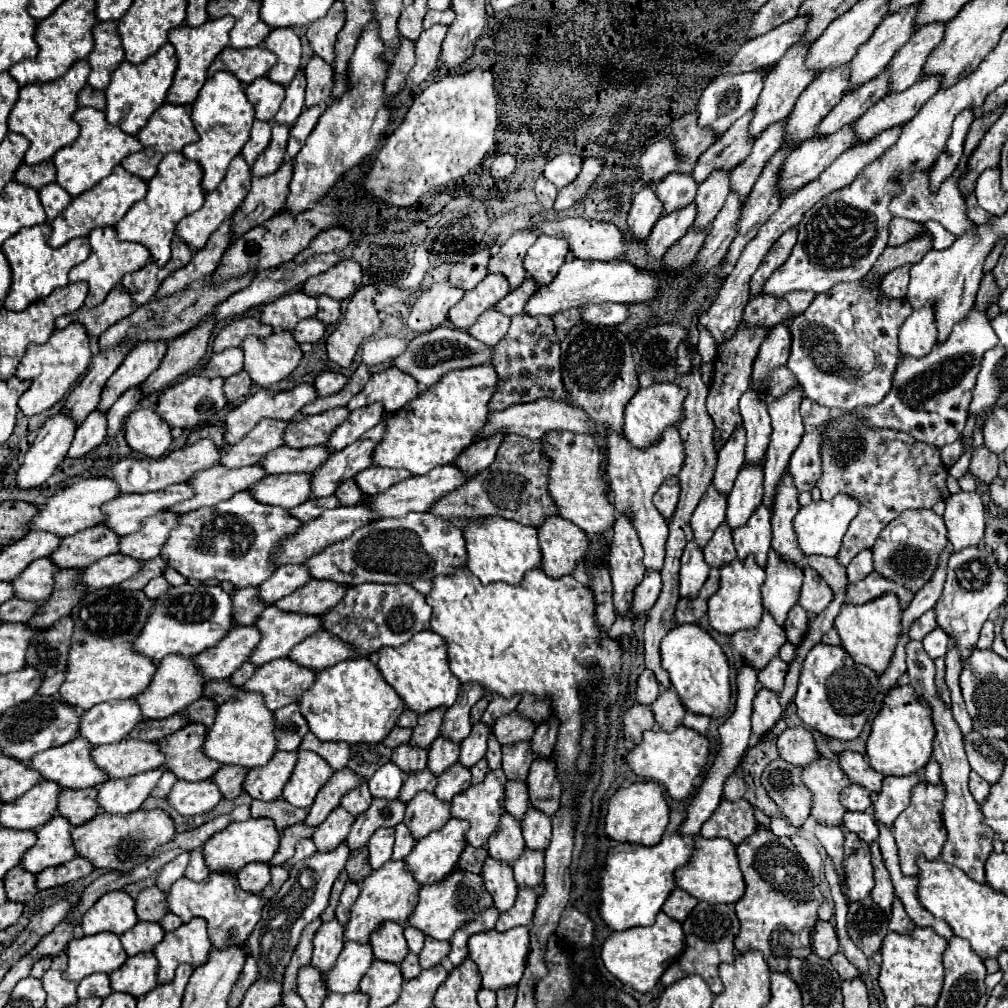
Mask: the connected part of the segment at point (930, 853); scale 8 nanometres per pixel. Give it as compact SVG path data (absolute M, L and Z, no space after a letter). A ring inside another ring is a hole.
M928 782L918 784L912 790L912 802L910 806L902 812L902 816L894 822L894 838L898 844L898 854L900 854L900 866L904 876L916 876L918 874L918 864L916 860L924 856L926 860L938 860L942 856L944 842L948 840L948 832L942 822L942 810L944 810L944 788L934 786Z

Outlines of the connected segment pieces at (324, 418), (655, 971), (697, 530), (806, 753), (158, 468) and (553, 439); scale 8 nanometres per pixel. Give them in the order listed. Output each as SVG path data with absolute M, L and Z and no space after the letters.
M334 408L322 414L314 416L304 416L294 422L290 422L284 438L286 446L290 448L306 448L306 446L316 446L316 444L326 444L330 440L330 434L344 422L348 420L350 410L348 408Z
M660 912L652 926L628 928L622 932L612 932L612 936L602 946L602 962L610 974L614 974L622 984L634 988L636 992L650 992L656 988L660 976L684 950L684 932L678 920L664 916Z
M710 486L700 498L700 504L696 506L690 518L694 542L698 544L698 548L704 548L710 542L716 528L724 522L724 516L726 516L726 496L720 496L716 488Z
M786 728L778 736L778 752L780 756L796 766L808 766L816 760L820 760L820 752L814 744L812 734L806 728Z
M202 438L196 444L172 450L170 454L166 454L164 458L158 458L158 460L152 460L152 458L142 458L142 460L122 458L108 472L108 476L112 476L120 484L120 488L124 488L124 492L156 492L156 490L168 488L170 484L188 482L188 478L192 478L196 472L216 466L222 458L222 452L224 452L222 446L216 446L212 440Z
M550 432L544 440L544 454L552 460L550 492L560 508L560 516L578 524L588 534L608 534L616 522L616 506L608 490L608 480L602 470L602 452L592 436L574 432Z

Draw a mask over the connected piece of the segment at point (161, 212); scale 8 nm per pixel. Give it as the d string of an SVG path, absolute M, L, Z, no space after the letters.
M182 152L164 156L158 168L158 174L152 180L148 180L146 198L136 202L126 212L126 216L116 224L118 238L148 246L152 260L160 266L166 266L170 260L170 242L172 242L176 224L204 204L204 194L206 192L202 188L202 168L198 162L184 158Z

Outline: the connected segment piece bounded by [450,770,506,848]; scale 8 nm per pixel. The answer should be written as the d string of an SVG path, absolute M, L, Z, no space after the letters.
M492 770L486 774L484 782L470 786L460 796L454 796L450 814L470 822L466 834L468 844L482 848L488 842L488 836L496 830L504 814L504 786L506 776L502 770Z

